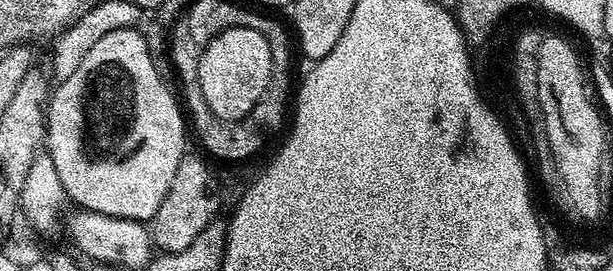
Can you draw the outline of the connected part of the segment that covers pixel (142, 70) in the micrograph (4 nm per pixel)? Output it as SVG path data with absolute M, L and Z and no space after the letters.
M113 29L113 33L105 33L105 37L85 53L85 61L81 61L73 77L62 80L52 90L45 112L45 147L57 169L57 177L61 177L64 196L70 202L72 199L76 208L118 219L149 221L161 201L165 201L173 173L177 173L177 165L183 160L187 139L183 136L185 115L180 100L177 95L175 100L155 63L156 56L151 55L142 30Z

